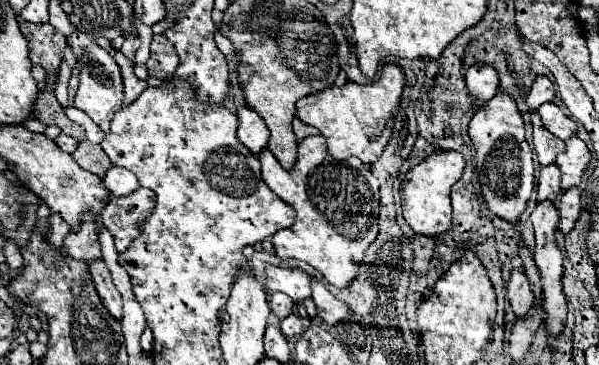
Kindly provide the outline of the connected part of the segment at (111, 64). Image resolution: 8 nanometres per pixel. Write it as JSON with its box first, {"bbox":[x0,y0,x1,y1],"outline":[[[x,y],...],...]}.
{"bbox":[67,31,123,133],"outline":[[[75,31],[67,37],[67,45],[73,49],[77,61],[79,61],[79,89],[75,95],[75,107],[85,111],[105,133],[109,133],[109,123],[113,115],[121,109],[123,101],[123,83],[121,83],[121,71],[117,69],[117,63],[113,57],[97,45],[93,37],[89,37],[83,31]]]}

